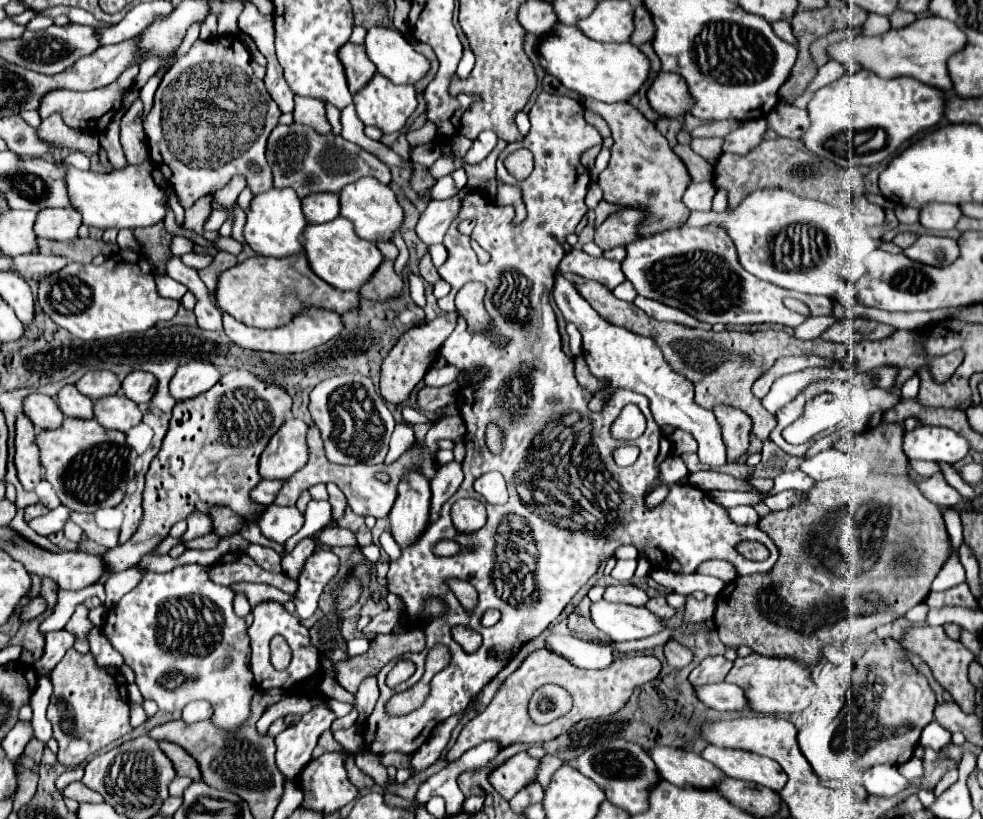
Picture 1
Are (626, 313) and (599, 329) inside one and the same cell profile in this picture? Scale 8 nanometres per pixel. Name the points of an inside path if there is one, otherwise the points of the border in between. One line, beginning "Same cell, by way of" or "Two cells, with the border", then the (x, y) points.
Two cells, with the border (581, 294), (603, 320), (617, 326), (622, 326), (635, 334), (639, 334), (639, 336), (646, 336), (655, 341)

